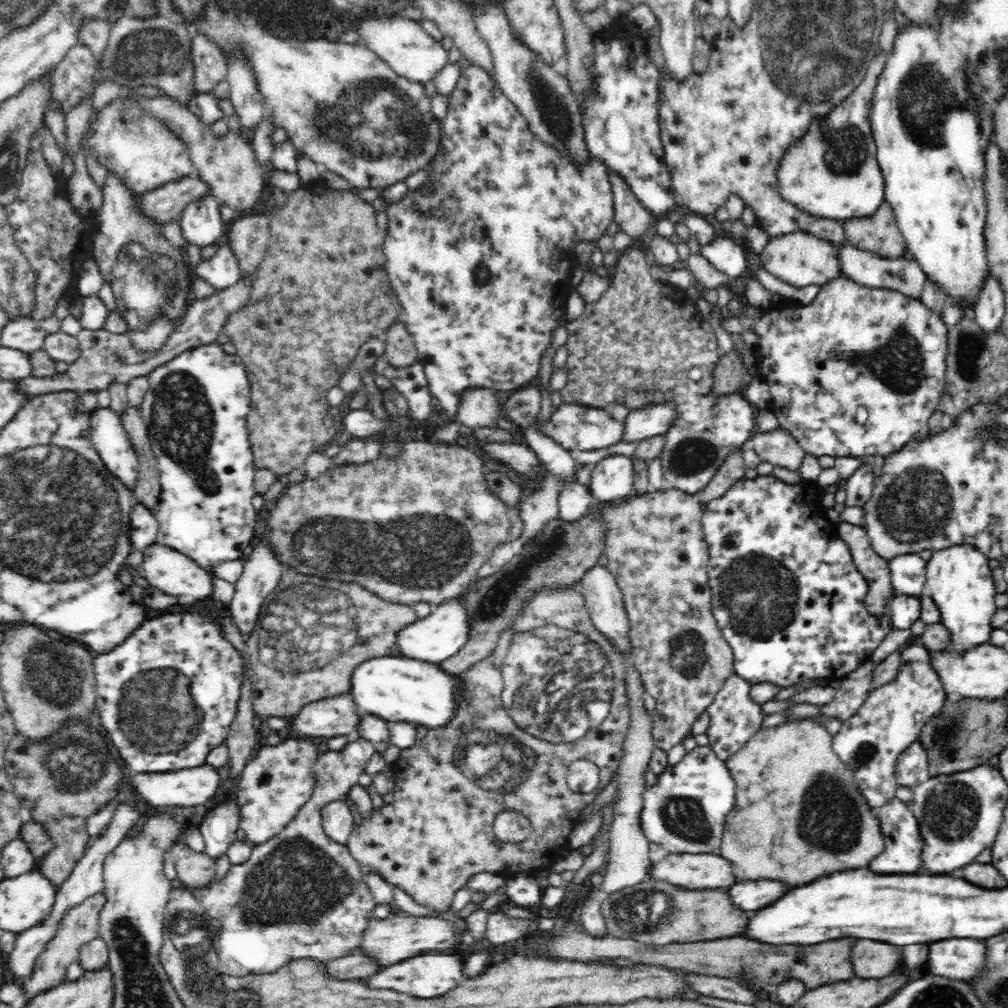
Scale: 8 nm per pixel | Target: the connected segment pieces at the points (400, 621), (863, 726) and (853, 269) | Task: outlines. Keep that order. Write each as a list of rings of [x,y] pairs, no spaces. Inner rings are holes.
[[[290,567],[284,568],[279,584],[264,598],[256,630],[243,636],[252,663],[251,692],[258,723],[265,727],[271,717],[291,719],[308,703],[349,692],[351,674],[357,666],[378,656],[400,656],[396,654],[396,634],[416,620],[418,616],[412,605],[395,604],[378,598],[360,584],[330,581],[300,574]]]
[[[910,644],[901,651],[896,678],[870,692],[856,716],[844,722],[840,732],[833,736],[834,752],[841,762],[855,769],[856,781],[860,781],[857,786],[872,807],[884,806],[895,798],[898,788],[895,768],[900,754],[919,740],[923,727],[940,712],[947,700],[944,685],[931,663],[931,652],[923,645]]]
[[[847,243],[846,246],[840,248],[839,264],[843,274],[857,284],[900,291],[900,293],[913,299],[919,300],[922,294],[921,290],[924,290],[924,285],[928,282],[922,267],[916,263],[914,258],[908,256],[898,257],[897,259],[884,258],[879,254],[851,247]]]

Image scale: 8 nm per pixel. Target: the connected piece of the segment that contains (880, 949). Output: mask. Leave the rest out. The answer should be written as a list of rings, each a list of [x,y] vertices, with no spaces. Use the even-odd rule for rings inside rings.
[[[858,940],[852,948],[852,964],[858,978],[884,978],[900,966],[900,948],[884,942]]]

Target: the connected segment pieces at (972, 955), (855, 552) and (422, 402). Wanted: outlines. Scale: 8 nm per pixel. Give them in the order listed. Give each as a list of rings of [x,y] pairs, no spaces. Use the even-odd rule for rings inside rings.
[[[952,938],[944,942],[934,942],[930,944],[928,966],[936,976],[968,982],[968,974],[976,974],[976,966],[980,966],[980,946],[984,946],[984,940],[972,942],[972,938]]]
[[[839,522],[838,532],[849,546],[855,568],[868,580],[869,592],[865,598],[868,613],[876,617],[890,616],[890,604],[895,593],[889,562],[872,549],[864,527]]]
[[[416,362],[408,368],[398,368],[396,376],[384,376],[402,393],[409,404],[410,418],[413,422],[428,422],[432,414],[432,395],[424,376],[422,364]]]

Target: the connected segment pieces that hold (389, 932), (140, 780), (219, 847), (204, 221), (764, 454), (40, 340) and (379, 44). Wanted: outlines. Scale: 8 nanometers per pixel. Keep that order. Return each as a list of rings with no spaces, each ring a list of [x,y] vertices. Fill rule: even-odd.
[[[391,914],[386,919],[373,917],[368,922],[362,934],[362,942],[357,952],[376,959],[380,968],[398,964],[403,960],[418,955],[424,955],[430,950],[446,950],[450,944],[456,944],[456,930],[454,924],[438,917],[418,917],[408,914]]]
[[[207,762],[192,769],[180,769],[167,773],[131,775],[131,780],[140,794],[140,798],[153,808],[160,806],[198,806],[210,800],[216,794],[220,784],[218,768]]]
[[[224,800],[214,808],[208,810],[206,816],[202,818],[201,824],[198,826],[205,840],[205,853],[216,859],[222,852],[227,852],[228,847],[237,840],[236,833],[240,826],[239,822],[239,806],[233,800]]]
[[[212,194],[188,203],[179,223],[188,245],[202,248],[223,241],[226,223],[220,217],[218,200]]]
[[[780,428],[766,433],[757,432],[752,435],[748,446],[756,451],[763,462],[792,471],[799,470],[807,454],[787,430]]]
[[[54,315],[50,318],[18,318],[10,321],[3,329],[1,346],[26,353],[39,351],[44,346],[45,336],[60,331],[61,322]]]
[[[379,16],[361,20],[356,33],[362,44],[378,55],[396,74],[412,82],[425,83],[436,76],[438,70],[448,65],[448,51],[440,42],[429,36],[421,27],[418,18]]]

